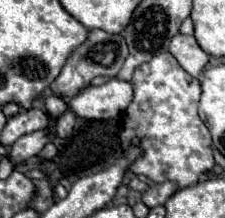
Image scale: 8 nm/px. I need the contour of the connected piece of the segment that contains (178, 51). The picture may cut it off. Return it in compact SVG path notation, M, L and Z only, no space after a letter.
M175 35L169 45L169 53L179 61L179 65L193 77L199 77L207 65L207 53L197 45L193 35Z

